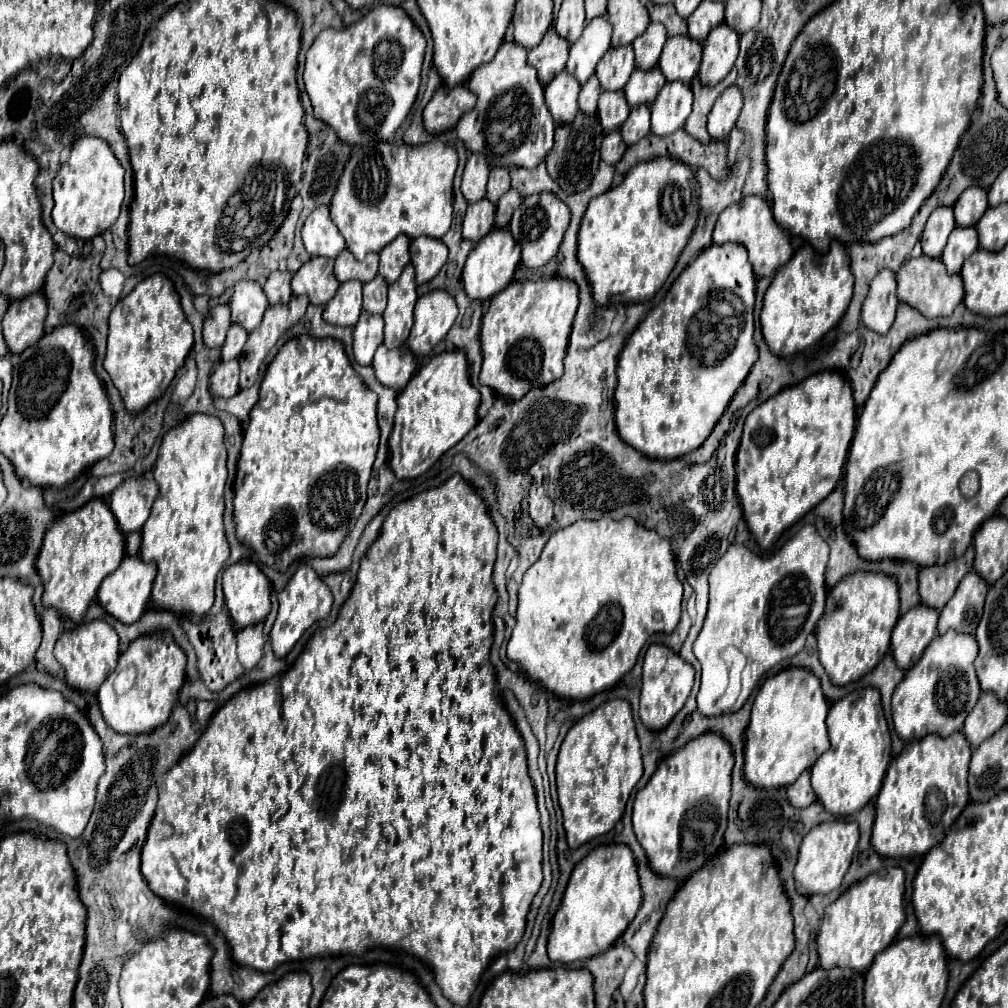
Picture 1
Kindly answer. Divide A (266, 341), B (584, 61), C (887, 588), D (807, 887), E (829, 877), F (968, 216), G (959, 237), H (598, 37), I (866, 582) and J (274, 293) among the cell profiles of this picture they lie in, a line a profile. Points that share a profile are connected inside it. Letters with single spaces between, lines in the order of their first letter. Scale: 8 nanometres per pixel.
A
B H
C I
D E
F
G
J

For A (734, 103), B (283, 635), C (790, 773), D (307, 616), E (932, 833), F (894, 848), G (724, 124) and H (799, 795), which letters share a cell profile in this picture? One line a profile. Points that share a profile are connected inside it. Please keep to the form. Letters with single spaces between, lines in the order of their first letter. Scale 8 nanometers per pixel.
A G
B D
C
E F
H

